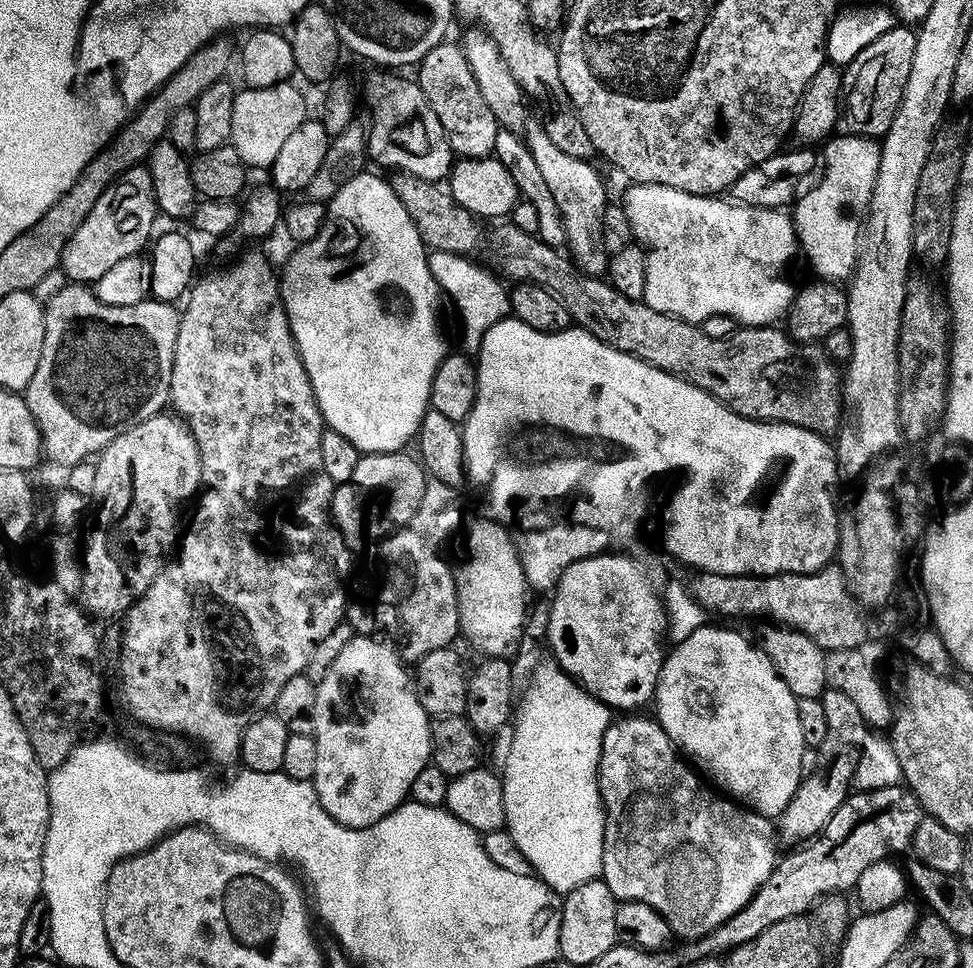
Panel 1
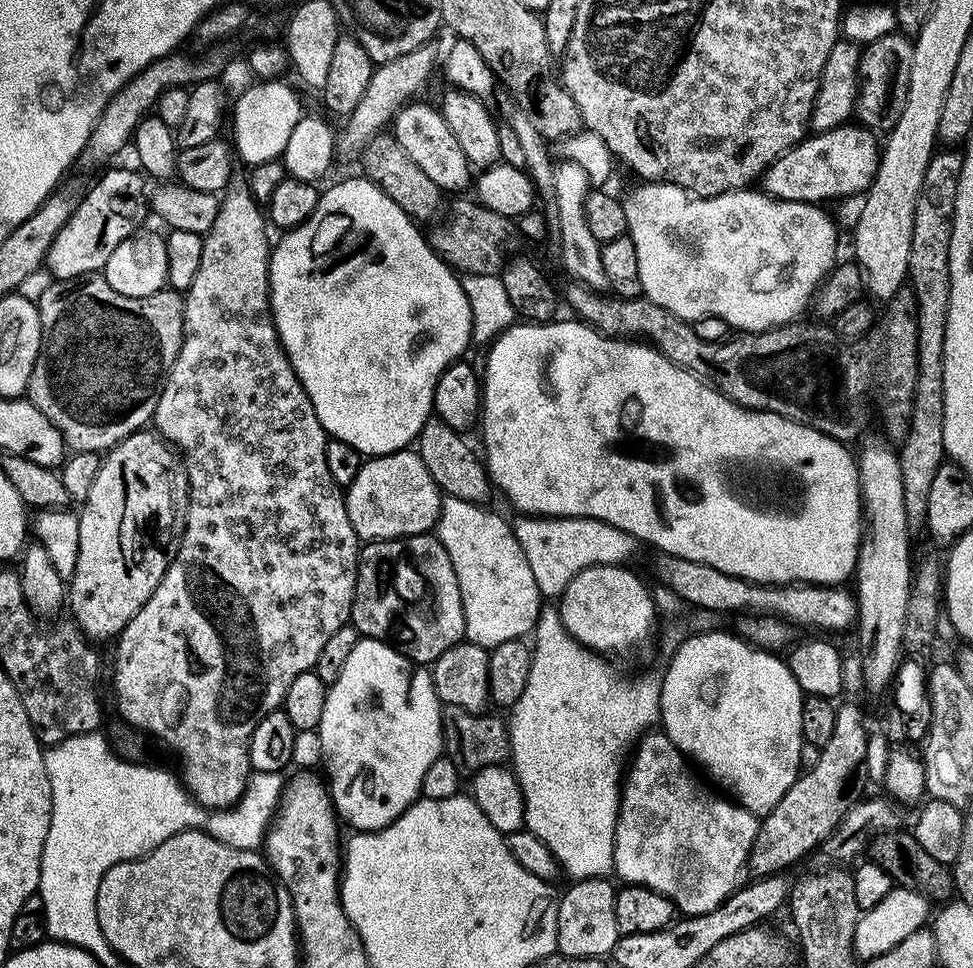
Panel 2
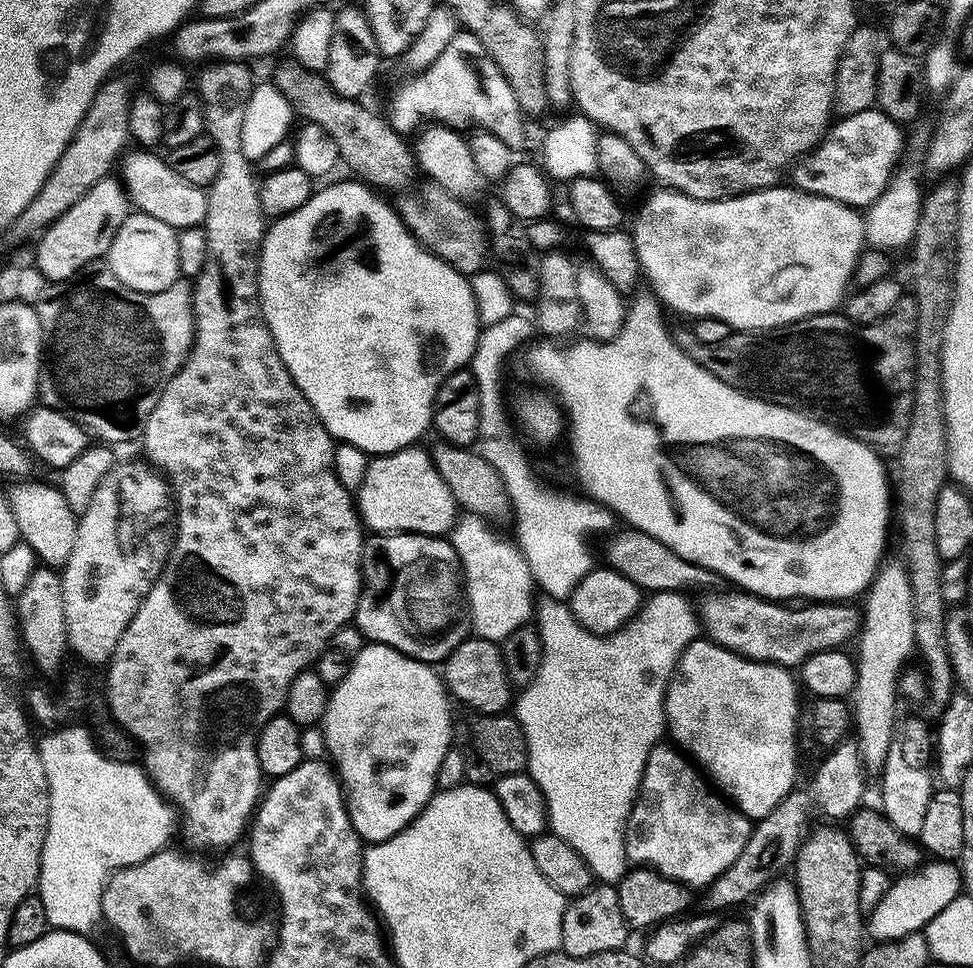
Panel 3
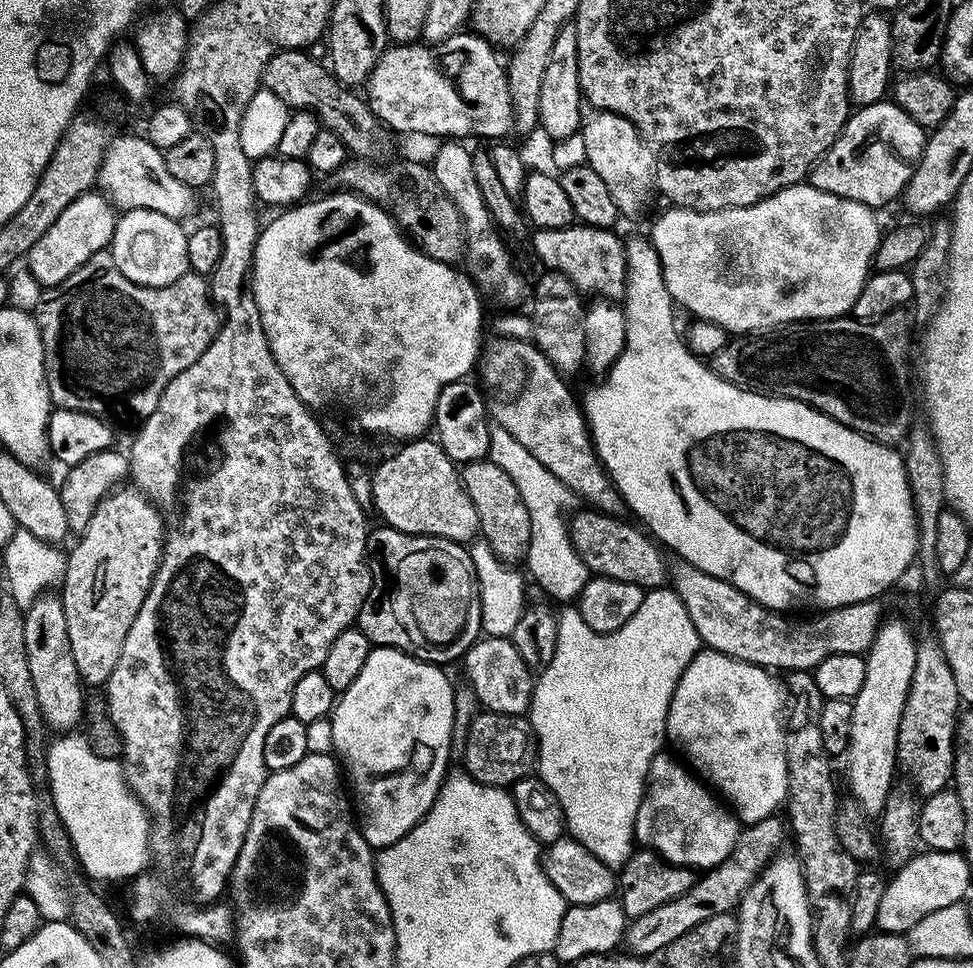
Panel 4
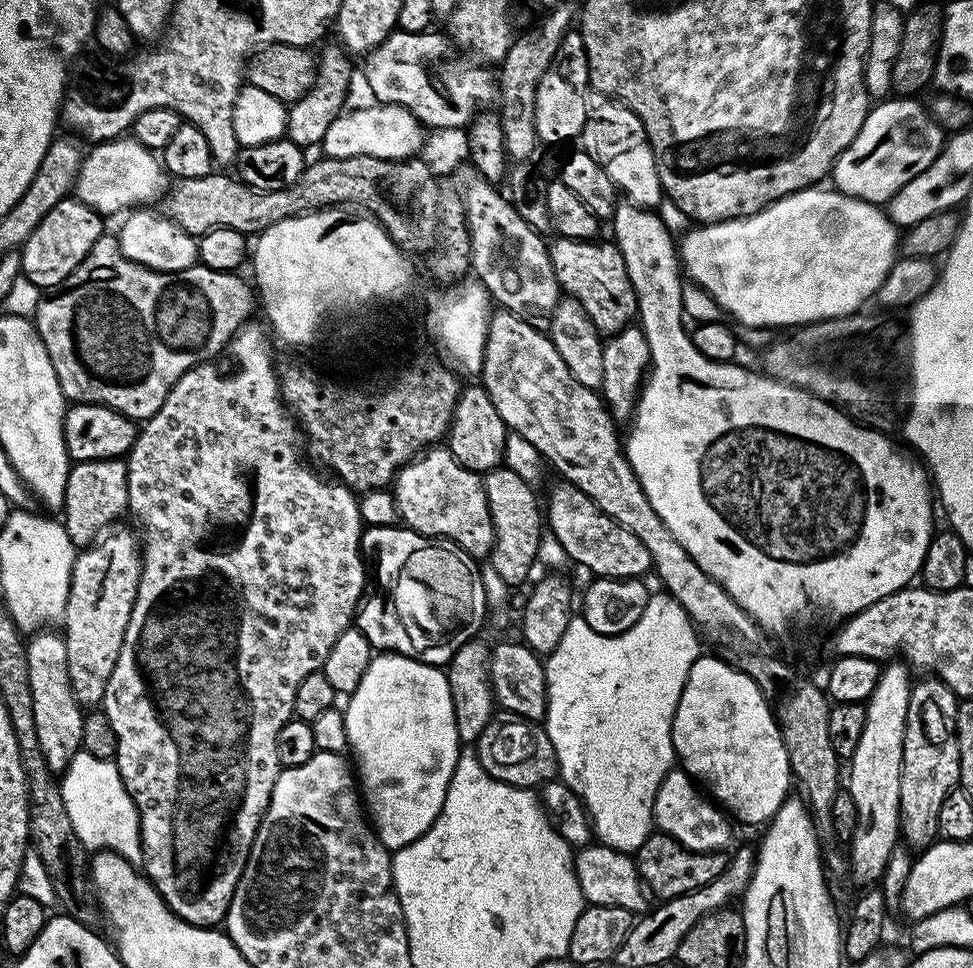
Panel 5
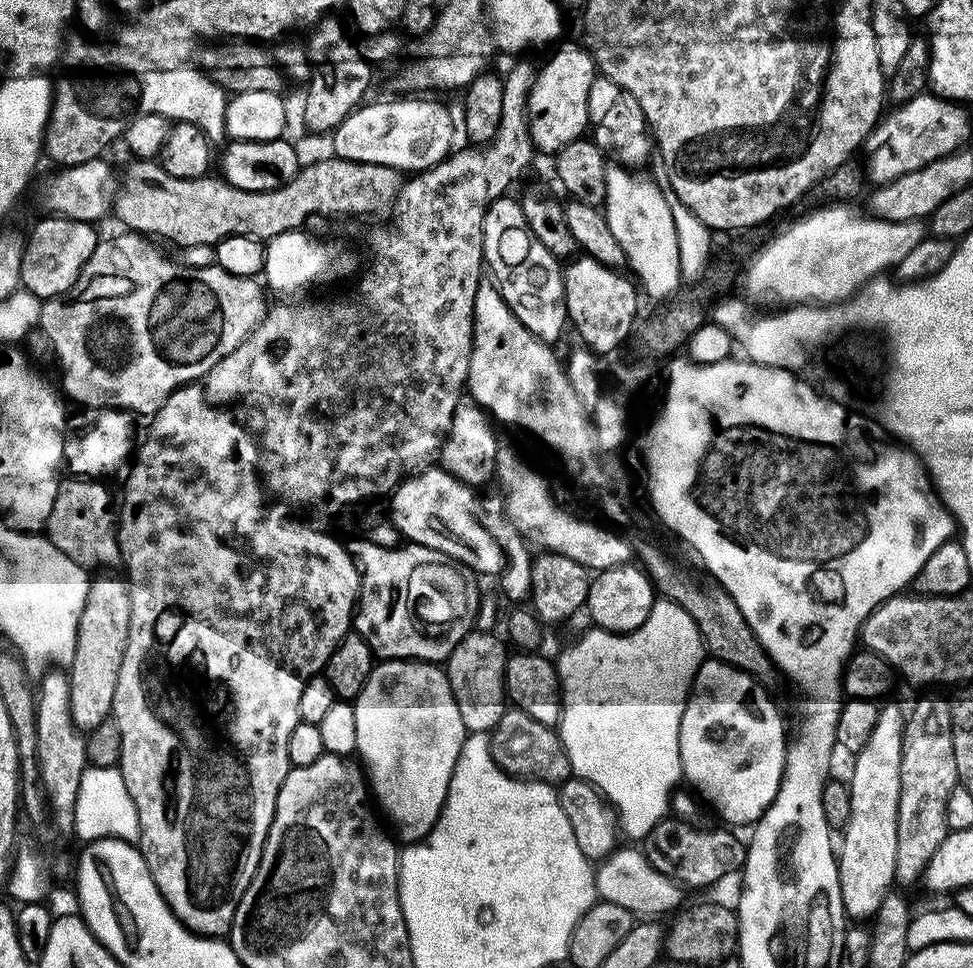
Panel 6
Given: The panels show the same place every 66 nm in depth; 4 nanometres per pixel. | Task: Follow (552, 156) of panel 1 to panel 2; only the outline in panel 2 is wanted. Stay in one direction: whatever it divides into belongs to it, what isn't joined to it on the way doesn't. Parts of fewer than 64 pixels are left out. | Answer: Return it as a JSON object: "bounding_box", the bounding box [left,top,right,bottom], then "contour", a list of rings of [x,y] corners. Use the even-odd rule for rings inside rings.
{"bounding_box":[552,160,610,291],"contour":[[[564,160],[553,167],[552,176],[560,212],[561,244],[558,253],[562,264],[573,281],[586,285],[592,291],[607,291],[610,282],[602,263],[602,246],[591,233],[585,216],[585,198],[590,191],[586,172],[577,164]]]}

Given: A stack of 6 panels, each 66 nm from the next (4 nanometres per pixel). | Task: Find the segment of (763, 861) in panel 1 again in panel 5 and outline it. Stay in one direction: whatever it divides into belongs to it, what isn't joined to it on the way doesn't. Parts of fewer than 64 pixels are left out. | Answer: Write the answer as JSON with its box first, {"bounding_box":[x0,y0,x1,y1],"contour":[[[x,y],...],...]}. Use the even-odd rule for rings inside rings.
{"bounding_box":[652,770,732,852],"contour":[[[683,770],[667,772],[662,778],[654,798],[652,818],[655,827],[663,835],[674,838],[692,852],[719,852],[727,849],[728,839],[732,836],[729,817],[701,791],[697,781]]]}

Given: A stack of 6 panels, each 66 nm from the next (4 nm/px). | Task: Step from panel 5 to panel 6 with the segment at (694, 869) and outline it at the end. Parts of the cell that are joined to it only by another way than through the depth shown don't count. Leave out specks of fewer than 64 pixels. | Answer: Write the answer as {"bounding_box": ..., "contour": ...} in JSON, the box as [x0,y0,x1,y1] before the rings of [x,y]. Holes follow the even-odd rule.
{"bounding_box":[642,818,746,888],"contour":[[[665,818],[644,837],[642,851],[662,875],[671,877],[677,885],[689,884],[692,888],[704,888],[707,884],[718,883],[727,872],[732,872],[735,868],[736,871],[743,869],[746,859],[745,845],[739,844],[730,833],[723,832],[728,830],[720,828],[706,832],[702,828],[695,828],[692,822]]]}

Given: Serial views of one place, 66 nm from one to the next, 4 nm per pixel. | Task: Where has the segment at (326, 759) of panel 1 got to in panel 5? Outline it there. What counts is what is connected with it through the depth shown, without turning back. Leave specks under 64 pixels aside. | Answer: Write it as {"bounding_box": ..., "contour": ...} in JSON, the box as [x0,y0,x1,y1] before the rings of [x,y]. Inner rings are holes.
{"bounding_box":[342,654,462,854],"contour":[[[376,654],[366,674],[362,674],[358,690],[347,697],[345,704],[348,705],[343,705],[342,711],[346,738],[350,752],[356,755],[354,764],[358,769],[358,788],[377,838],[389,853],[394,854],[399,848],[410,846],[410,842],[422,838],[422,834],[434,826],[446,802],[448,783],[462,751],[448,677],[437,665],[423,664],[411,656]]]}

